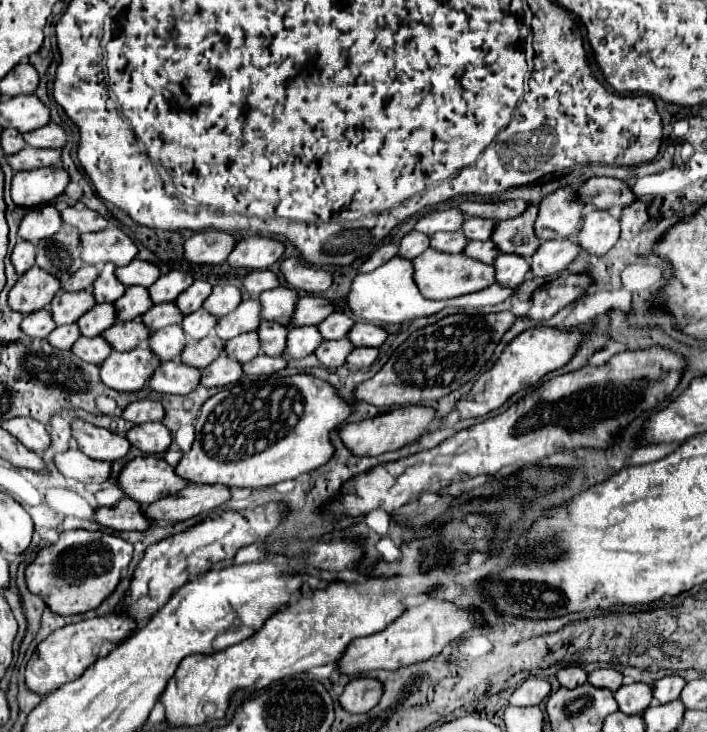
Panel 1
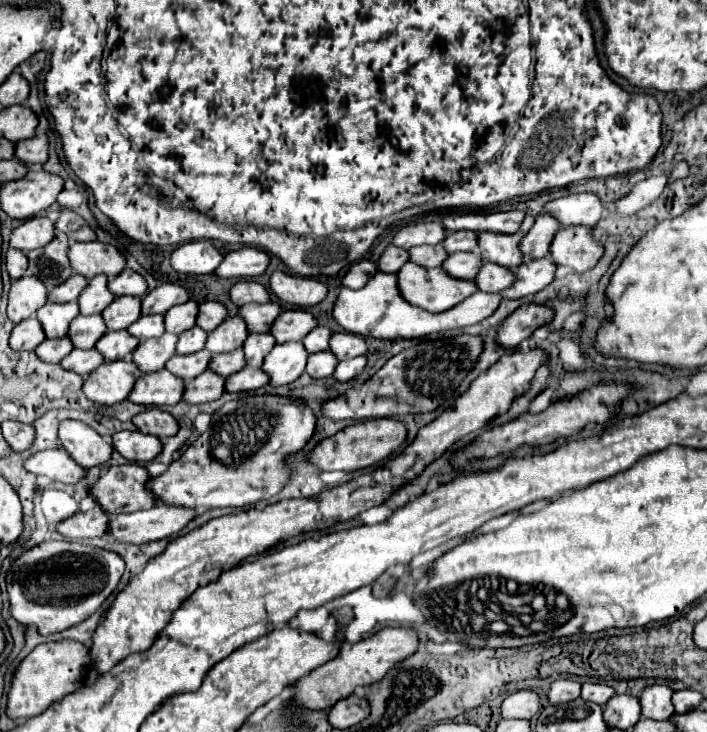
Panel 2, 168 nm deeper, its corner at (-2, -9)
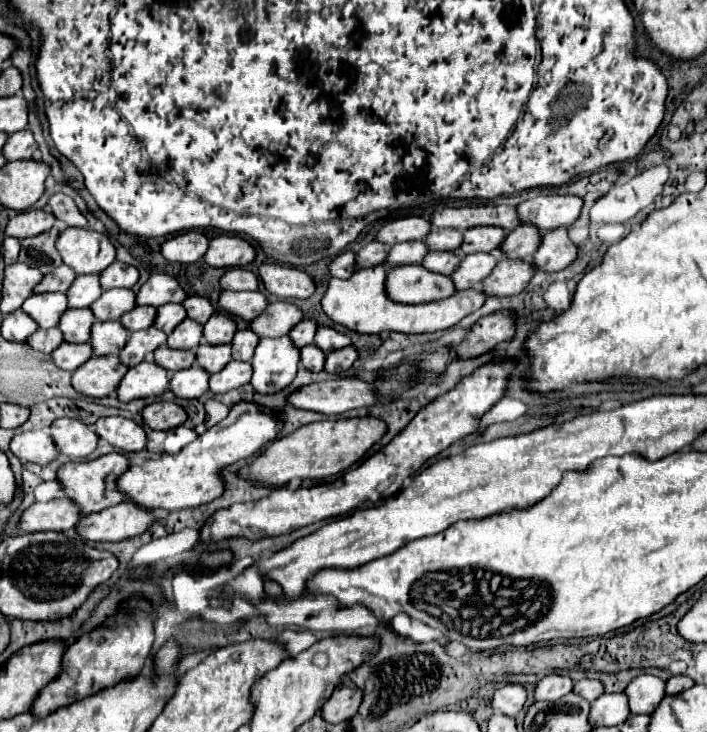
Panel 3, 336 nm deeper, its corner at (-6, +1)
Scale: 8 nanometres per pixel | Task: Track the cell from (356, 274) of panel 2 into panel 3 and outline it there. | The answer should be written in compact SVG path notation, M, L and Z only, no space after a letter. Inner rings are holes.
M342 252L338 254L330 264L328 264L328 270L330 270L330 276L336 276L336 278L350 278L352 272L354 272L354 254L352 252Z

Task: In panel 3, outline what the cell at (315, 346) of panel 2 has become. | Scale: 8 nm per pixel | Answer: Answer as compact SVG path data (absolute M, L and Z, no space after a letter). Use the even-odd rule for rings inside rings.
M302 320L288 332L288 336L290 336L290 340L296 348L302 348L302 346L310 344L312 334L316 334L316 324L312 320Z

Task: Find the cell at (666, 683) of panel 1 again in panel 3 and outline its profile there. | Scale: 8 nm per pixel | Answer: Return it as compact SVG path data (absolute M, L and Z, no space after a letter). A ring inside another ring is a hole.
M636 676L624 690L632 714L652 714L652 710L666 696L664 682L658 676Z

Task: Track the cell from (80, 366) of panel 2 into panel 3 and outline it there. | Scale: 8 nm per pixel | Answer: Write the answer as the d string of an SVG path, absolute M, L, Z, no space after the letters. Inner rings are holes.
M62 342L62 346L58 346L56 350L52 350L50 358L62 370L74 372L88 358L92 358L92 346L88 346L88 344L68 344L68 342Z

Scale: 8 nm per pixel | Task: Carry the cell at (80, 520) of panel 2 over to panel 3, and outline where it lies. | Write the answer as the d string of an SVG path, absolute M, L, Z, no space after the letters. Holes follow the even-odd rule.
M56 498L50 502L36 502L22 512L18 522L20 532L40 532L40 530L54 530L64 532L76 526L80 514L68 498Z

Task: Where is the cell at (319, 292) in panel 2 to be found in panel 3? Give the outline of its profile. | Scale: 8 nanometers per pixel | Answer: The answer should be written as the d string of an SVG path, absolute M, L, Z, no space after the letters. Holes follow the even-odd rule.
M268 262L258 268L258 276L264 288L278 298L302 300L302 298L310 298L316 290L314 280L306 272L294 266L282 266L276 262Z

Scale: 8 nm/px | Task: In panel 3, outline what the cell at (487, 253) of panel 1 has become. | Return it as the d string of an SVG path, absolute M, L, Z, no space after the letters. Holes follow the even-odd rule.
M428 252L422 260L422 266L430 272L438 272L438 274L452 274L452 270L456 270L456 266L460 264L460 260L452 254L452 252Z

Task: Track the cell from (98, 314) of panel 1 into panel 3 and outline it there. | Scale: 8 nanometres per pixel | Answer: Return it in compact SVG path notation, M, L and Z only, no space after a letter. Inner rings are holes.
M68 308L60 316L58 328L64 334L64 342L88 342L88 334L90 334L92 324L94 324L94 318L92 318L90 308L82 308L82 310Z

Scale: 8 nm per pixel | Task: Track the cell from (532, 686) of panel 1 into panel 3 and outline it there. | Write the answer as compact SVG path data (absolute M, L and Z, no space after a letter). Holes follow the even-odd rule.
M504 684L492 696L492 708L508 716L516 716L524 708L524 702L526 690L520 684Z

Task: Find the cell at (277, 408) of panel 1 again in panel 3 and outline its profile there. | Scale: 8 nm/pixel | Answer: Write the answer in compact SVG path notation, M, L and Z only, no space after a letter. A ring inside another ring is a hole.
M238 402L232 406L230 414L214 424L208 432L198 436L192 444L184 446L178 454L162 454L158 458L150 458L142 464L130 466L116 478L118 490L136 506L144 510L182 510L196 508L212 502L224 490L224 484L218 476L218 470L236 462L254 456L260 448L272 442L280 432L278 418L270 412L262 412L256 404Z

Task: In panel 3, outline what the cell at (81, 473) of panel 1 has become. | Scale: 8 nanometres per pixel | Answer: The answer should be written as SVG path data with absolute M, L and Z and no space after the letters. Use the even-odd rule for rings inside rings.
M48 430L16 432L10 440L10 450L22 462L34 462L40 466L48 464L58 456L58 450L54 450L52 446L52 438L48 438Z

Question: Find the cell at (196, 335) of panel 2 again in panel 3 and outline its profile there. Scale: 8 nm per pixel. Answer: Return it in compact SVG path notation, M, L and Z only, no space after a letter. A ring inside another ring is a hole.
M186 318L168 336L166 344L170 348L178 348L178 350L196 350L196 346L200 344L200 340L202 340L202 326L198 322L192 322L190 318Z

